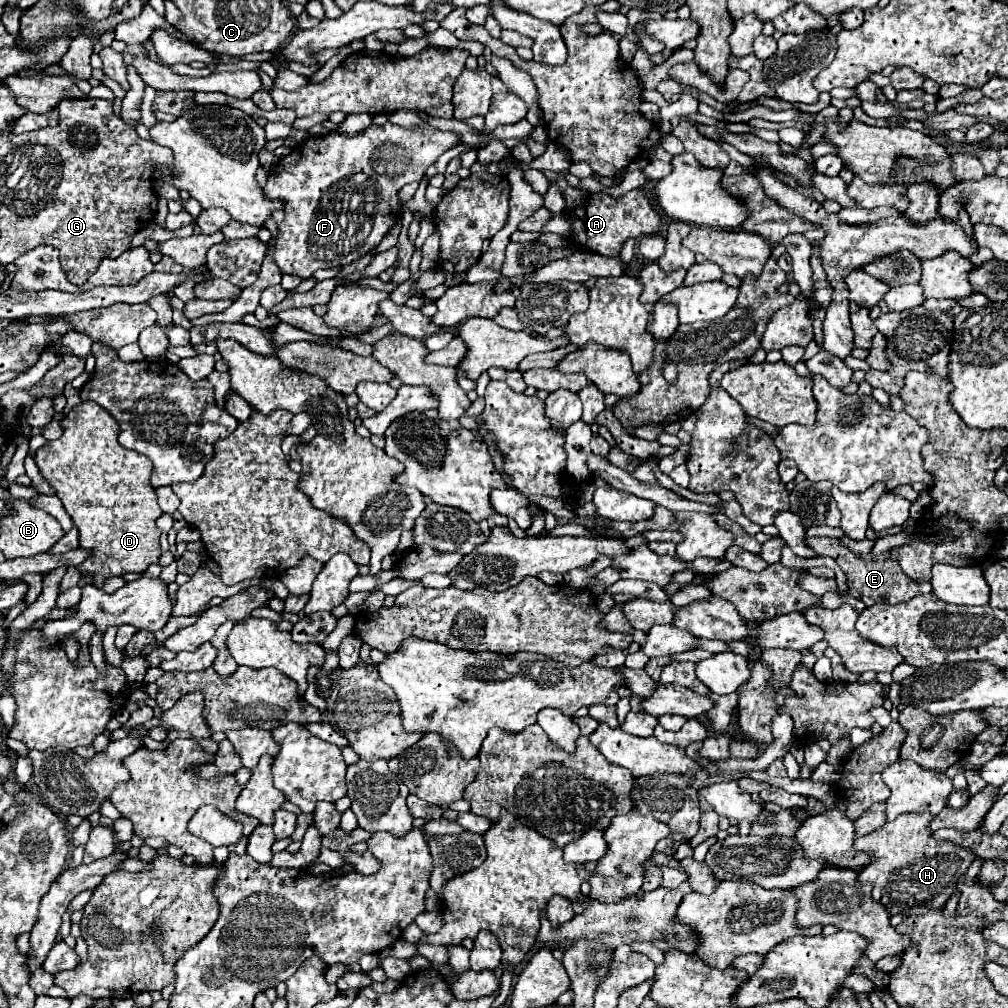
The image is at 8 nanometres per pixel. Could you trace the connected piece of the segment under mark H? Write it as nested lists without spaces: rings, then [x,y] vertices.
[[[907,813],[895,821],[887,821],[873,833],[855,841],[857,851],[875,857],[873,863],[859,871],[859,881],[873,881],[873,899],[881,903],[889,915],[917,917],[927,911],[943,909],[945,901],[957,887],[959,877],[973,863],[975,855],[951,841],[935,841],[929,831],[929,813]]]

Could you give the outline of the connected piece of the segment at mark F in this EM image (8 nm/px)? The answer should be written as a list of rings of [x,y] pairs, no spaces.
[[[387,121],[385,125],[367,127],[357,137],[327,133],[323,137],[309,137],[293,147],[287,157],[273,165],[263,189],[267,199],[281,201],[285,209],[285,219],[279,225],[273,255],[281,273],[309,279],[317,269],[339,269],[375,249],[399,219],[399,189],[405,183],[423,179],[427,167],[435,163],[443,151],[455,147],[457,143],[459,137],[455,133],[445,133],[431,125],[423,125],[421,129],[405,129]]]

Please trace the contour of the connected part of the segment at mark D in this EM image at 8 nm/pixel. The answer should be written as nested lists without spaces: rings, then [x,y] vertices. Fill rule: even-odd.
[[[81,403],[73,407],[63,419],[63,435],[35,451],[35,461],[41,475],[55,489],[57,497],[63,501],[65,511],[71,515],[75,527],[79,529],[79,547],[91,551],[79,571],[83,577],[93,577],[95,587],[103,587],[109,577],[141,573],[151,563],[159,563],[159,529],[155,525],[157,517],[163,513],[157,505],[155,489],[149,485],[151,461],[145,455],[137,455],[117,443],[119,425],[117,421],[97,403]]]

